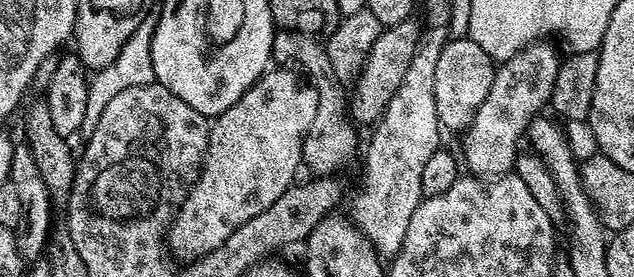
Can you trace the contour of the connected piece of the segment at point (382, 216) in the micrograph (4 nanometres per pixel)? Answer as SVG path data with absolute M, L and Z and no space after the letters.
M428 40L418 47L416 58L407 74L403 74L403 82L399 82L399 90L395 90L384 115L376 123L377 130L369 140L369 150L363 154L367 172L365 189L358 194L351 211L357 227L389 256L396 255L403 246L407 222L411 222L411 214L421 205L423 165L442 145L443 129L435 106L435 66L443 44Z

